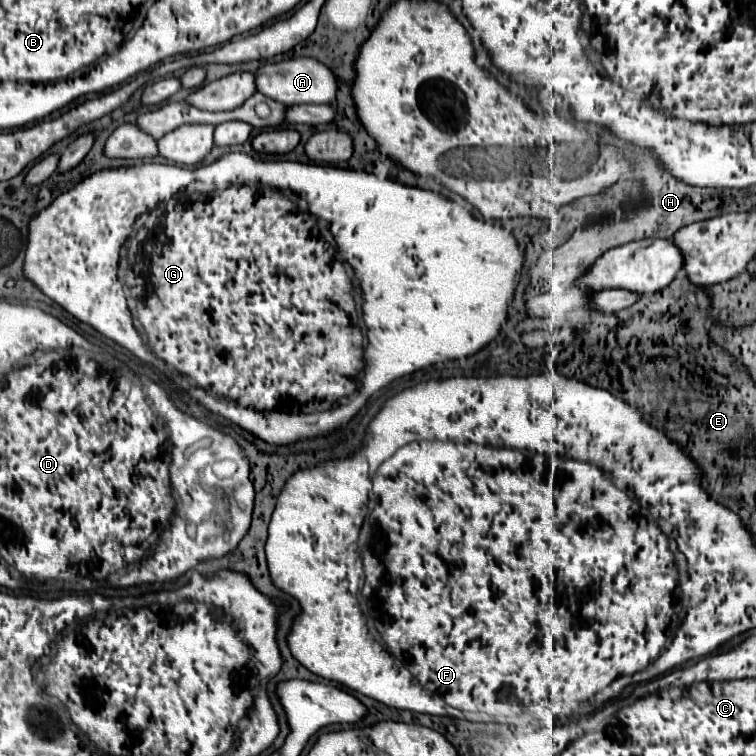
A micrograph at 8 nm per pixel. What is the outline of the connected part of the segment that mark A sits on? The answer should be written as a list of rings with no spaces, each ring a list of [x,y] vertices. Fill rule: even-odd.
[[[292,58],[284,62],[266,62],[256,70],[256,92],[272,98],[284,106],[292,104],[332,104],[336,96],[334,74],[314,58]]]

